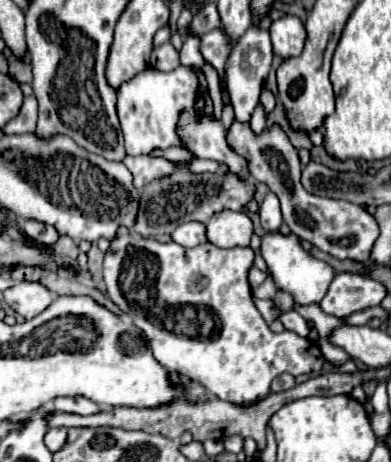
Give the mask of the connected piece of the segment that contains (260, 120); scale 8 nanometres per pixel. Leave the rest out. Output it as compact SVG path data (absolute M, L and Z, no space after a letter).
M258 103L256 110L252 116L252 120L250 122L252 130L256 135L260 135L262 131L270 128L276 122L272 122L272 124L268 124L268 120L270 120L270 115L266 116L262 105Z

